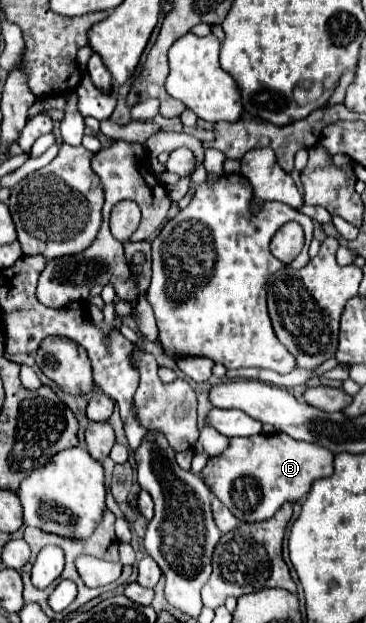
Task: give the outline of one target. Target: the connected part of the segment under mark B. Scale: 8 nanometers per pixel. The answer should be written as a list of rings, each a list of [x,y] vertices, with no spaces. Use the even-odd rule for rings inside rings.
[[[284,433],[232,437],[230,447],[210,457],[202,469],[202,479],[208,489],[244,523],[270,519],[286,501],[300,501],[316,479],[334,473],[334,455],[316,443],[296,441]]]

